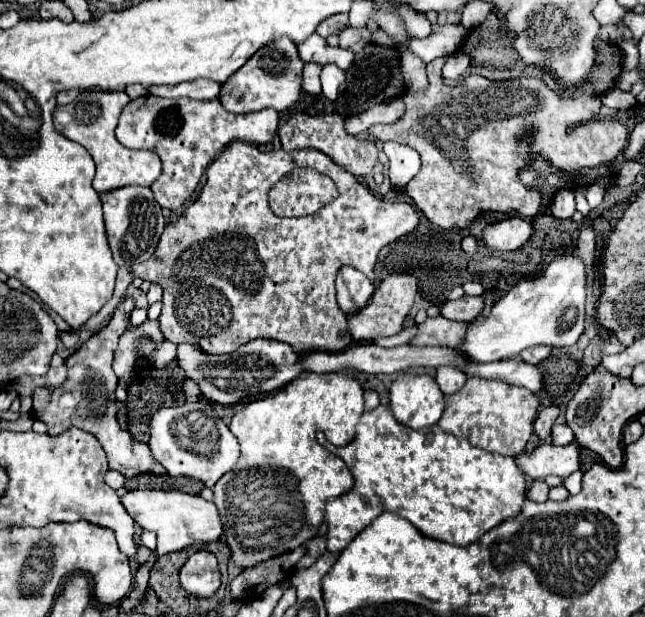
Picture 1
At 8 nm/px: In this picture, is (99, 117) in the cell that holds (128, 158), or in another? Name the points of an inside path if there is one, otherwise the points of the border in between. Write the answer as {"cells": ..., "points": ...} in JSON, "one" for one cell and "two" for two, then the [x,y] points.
{"cells":"one","points":[[117,147]]}

